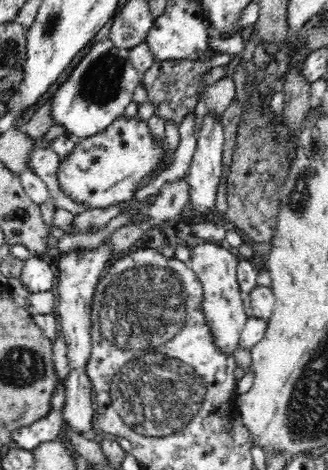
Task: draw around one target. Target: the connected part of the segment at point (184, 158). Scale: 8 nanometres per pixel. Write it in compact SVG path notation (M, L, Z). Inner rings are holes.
M194 113L187 115L180 124L179 128L179 145L174 152L173 156L169 160L169 163L165 165L164 169L158 174L158 176L143 189L138 189L133 192L132 199L144 200L150 195L157 195L165 182L175 181L179 177L182 177L187 173L192 157L196 150L196 139L194 133Z

